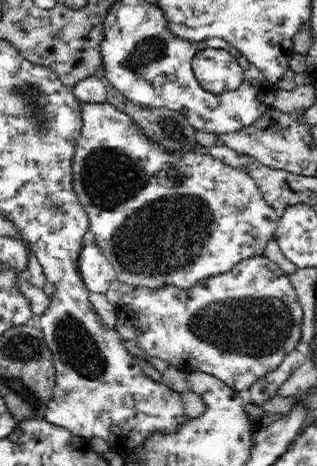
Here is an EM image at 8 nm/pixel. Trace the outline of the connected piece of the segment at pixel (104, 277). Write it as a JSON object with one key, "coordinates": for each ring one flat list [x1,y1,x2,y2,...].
{"coordinates":[[84,240,78,269,90,292,106,295,110,291,111,283,117,279,113,265,95,240]]}

